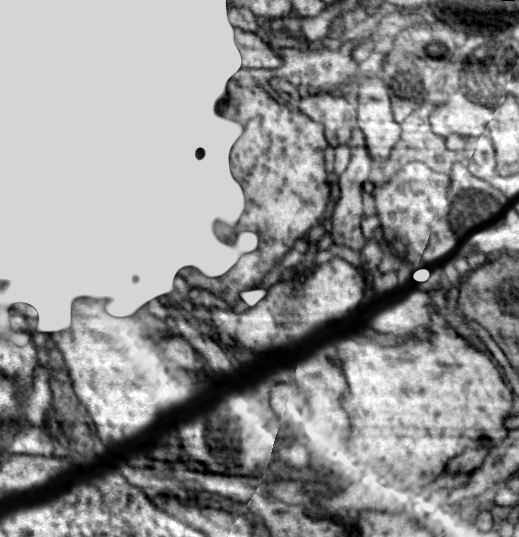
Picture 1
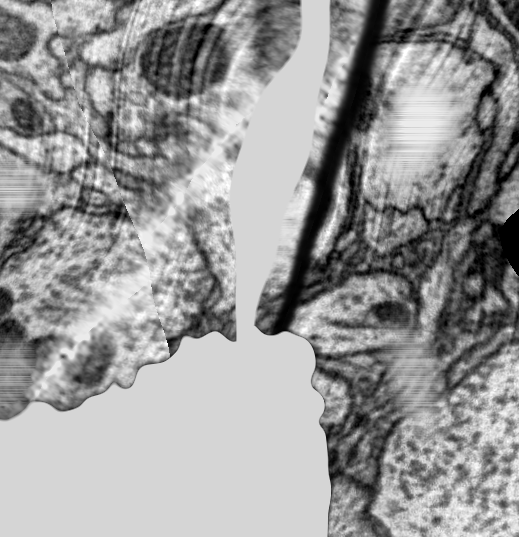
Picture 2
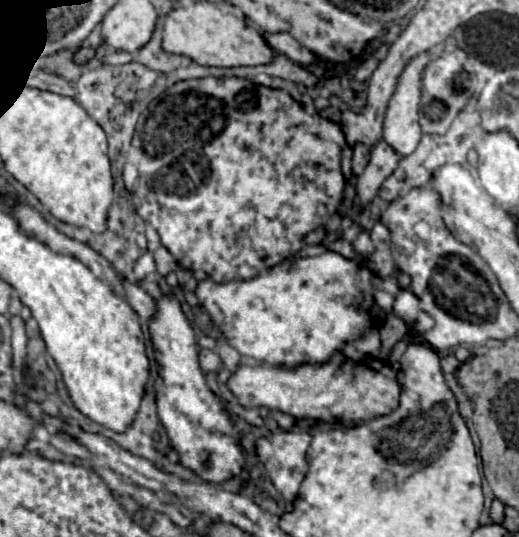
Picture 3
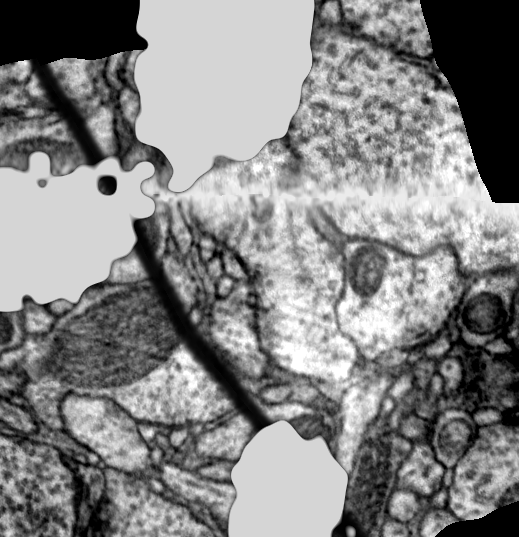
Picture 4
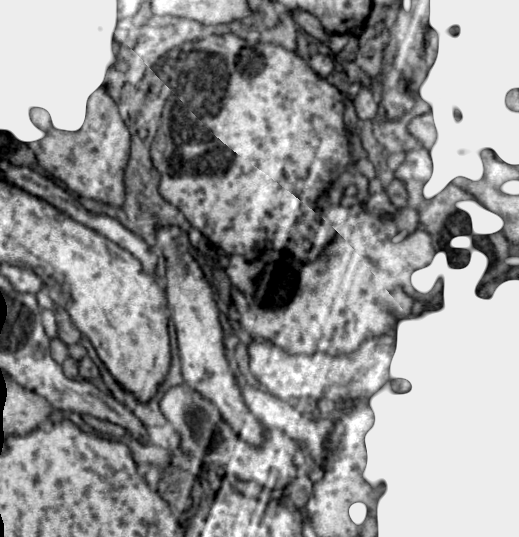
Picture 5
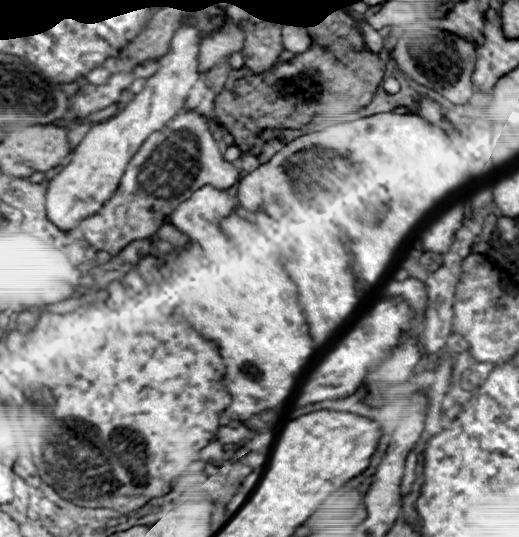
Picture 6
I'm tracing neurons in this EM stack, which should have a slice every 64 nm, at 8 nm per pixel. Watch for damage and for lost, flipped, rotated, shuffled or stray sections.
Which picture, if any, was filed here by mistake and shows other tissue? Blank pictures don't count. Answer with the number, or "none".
4

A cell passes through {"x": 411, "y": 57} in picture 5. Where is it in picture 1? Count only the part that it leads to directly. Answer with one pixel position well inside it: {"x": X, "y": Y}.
{"x": 381, "y": 131}

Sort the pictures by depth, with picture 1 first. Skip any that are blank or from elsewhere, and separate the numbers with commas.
1, 2, 3, 6, 5

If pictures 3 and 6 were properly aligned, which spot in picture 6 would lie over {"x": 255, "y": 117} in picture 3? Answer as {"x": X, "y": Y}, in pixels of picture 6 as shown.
{"x": 58, "y": 389}

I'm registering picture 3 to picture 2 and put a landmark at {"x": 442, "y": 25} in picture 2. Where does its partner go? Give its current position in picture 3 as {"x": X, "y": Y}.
{"x": 497, "y": 499}

